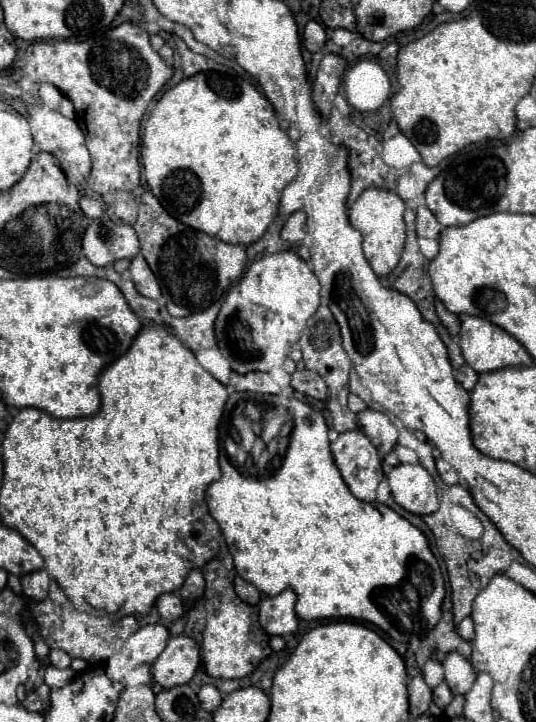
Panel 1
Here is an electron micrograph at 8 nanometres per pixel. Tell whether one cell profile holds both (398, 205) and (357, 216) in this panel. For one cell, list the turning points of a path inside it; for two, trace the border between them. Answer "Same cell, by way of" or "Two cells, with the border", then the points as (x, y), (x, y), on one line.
Same cell, by way of (372, 223)

